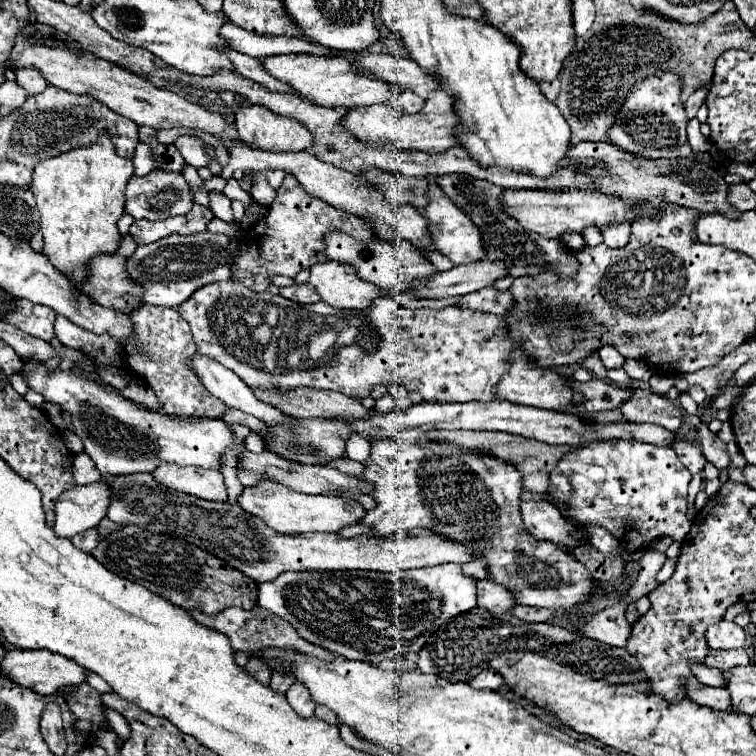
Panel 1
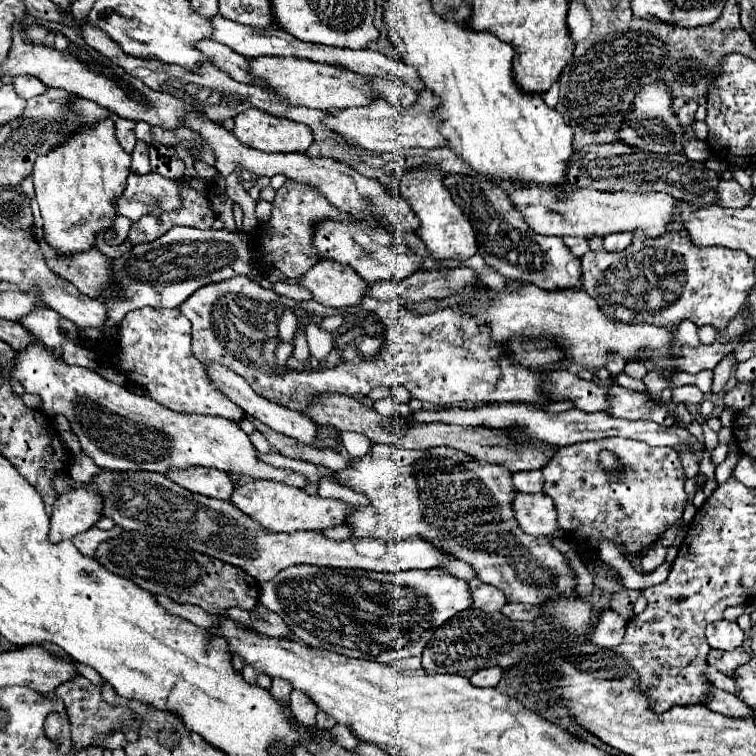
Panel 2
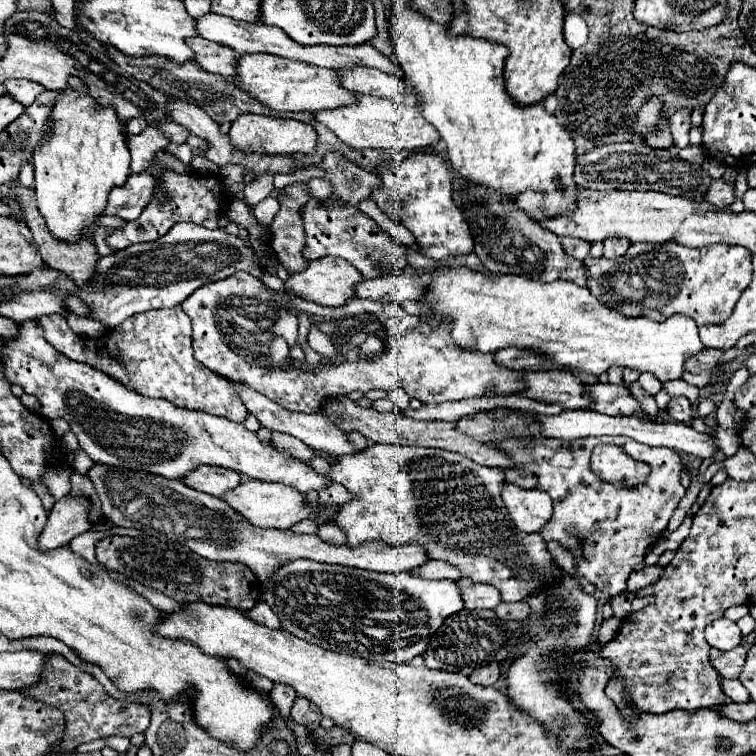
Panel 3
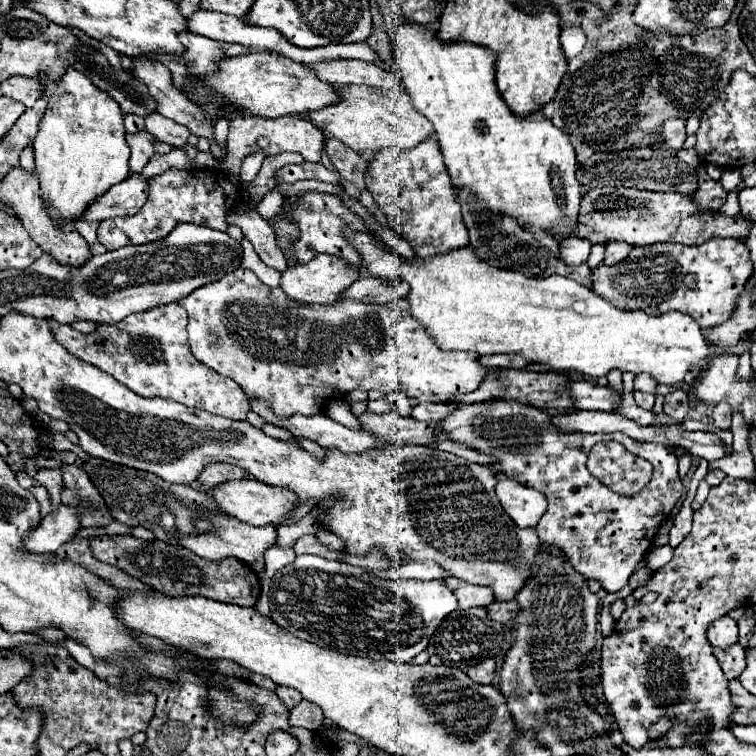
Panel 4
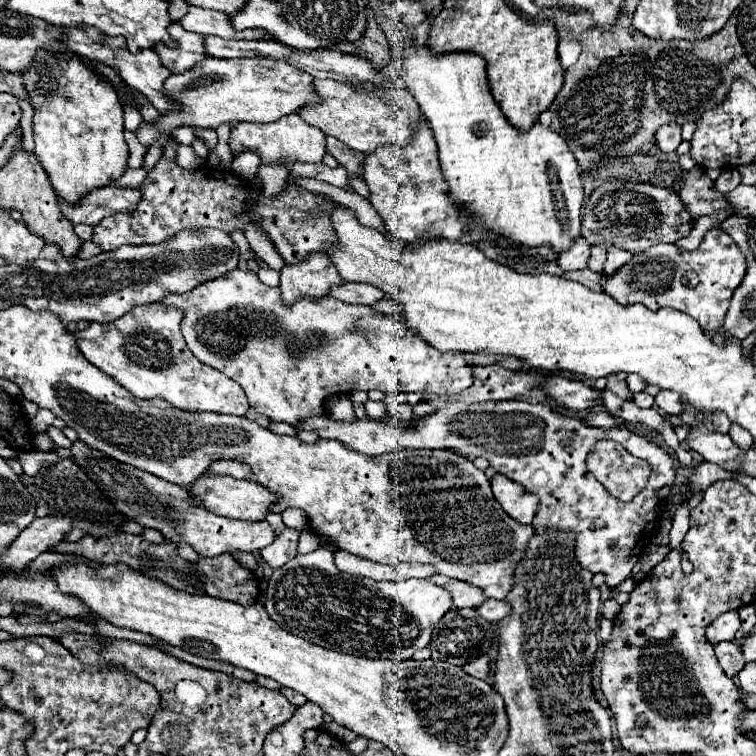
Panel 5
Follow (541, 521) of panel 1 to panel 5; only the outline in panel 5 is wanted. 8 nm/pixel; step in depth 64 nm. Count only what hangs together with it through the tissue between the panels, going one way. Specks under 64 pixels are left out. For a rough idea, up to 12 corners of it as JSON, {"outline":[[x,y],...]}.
{"outline":[[502,474],[490,478],[494,498],[520,524],[532,524],[538,498]]}

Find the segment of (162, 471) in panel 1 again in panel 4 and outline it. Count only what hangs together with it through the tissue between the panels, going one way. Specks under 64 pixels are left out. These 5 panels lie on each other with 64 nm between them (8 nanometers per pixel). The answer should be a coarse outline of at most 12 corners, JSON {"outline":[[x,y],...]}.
{"outline":[[214,462],[202,470],[196,486],[214,488],[242,480],[246,472],[236,464]]}

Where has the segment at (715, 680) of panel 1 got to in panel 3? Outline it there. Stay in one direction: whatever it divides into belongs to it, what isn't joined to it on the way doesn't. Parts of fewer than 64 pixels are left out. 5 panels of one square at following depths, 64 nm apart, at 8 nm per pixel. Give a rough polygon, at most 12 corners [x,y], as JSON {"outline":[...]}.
{"outline":[[722,680],[724,692],[736,704],[748,704],[740,680]]}

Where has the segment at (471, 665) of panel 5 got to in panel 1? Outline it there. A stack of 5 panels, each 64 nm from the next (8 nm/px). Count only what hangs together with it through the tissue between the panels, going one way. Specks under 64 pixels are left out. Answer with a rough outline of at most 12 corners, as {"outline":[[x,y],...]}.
{"outline":[[484,670],[470,680],[472,688],[498,690],[500,672]]}

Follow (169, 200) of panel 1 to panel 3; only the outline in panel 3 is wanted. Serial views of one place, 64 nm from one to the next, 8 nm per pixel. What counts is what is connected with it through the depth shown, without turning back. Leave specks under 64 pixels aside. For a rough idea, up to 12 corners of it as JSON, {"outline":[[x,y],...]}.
{"outline":[[130,174],[112,188],[104,216],[136,220],[156,190],[156,176]]}

